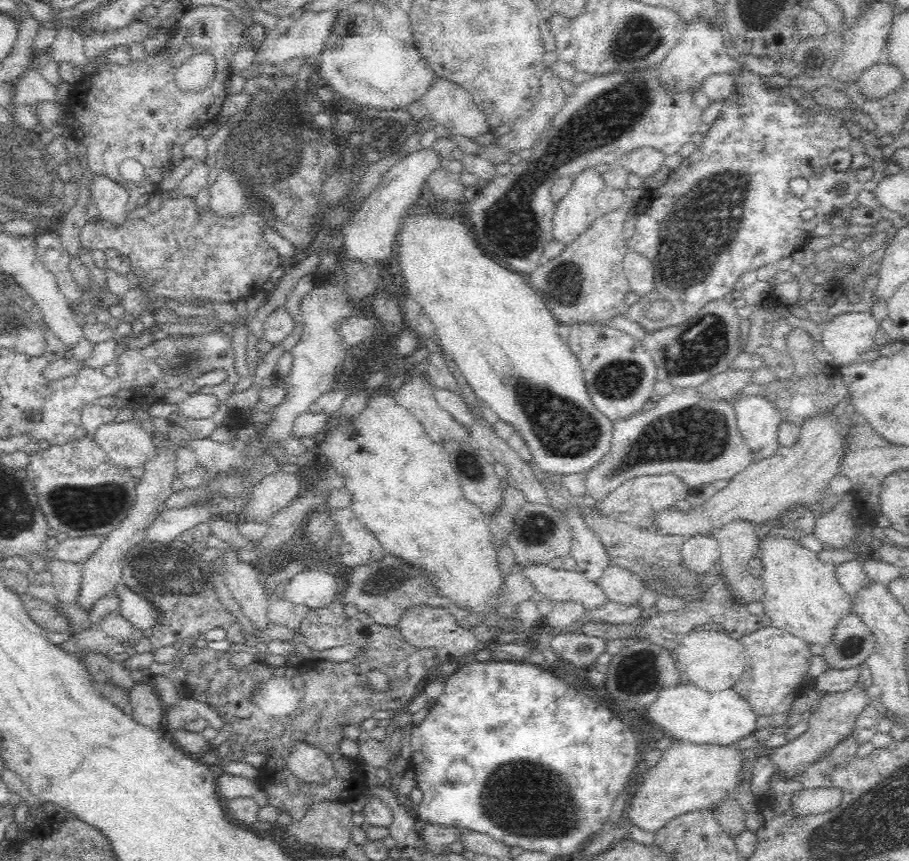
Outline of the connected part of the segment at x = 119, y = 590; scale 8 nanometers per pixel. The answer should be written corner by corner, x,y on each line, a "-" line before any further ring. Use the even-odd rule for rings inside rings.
123,582
114,586
111,596
118,599
118,612
129,620
134,628
150,631
152,622
156,622
156,613
148,601
136,596

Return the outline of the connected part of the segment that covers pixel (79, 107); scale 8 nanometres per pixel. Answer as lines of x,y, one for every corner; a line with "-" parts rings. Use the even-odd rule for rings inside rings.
208,5
184,8
180,20
174,24
174,30
163,35
164,45
158,54
126,65
103,61
95,73
74,84
70,90
73,98
66,103
65,108
74,118
71,136
86,148
86,154
83,156
87,162
86,172
92,174
93,178
104,177
116,181
119,185
128,186
118,176
118,164
126,158
133,158
142,164
148,180
158,186
164,172
174,165
171,156
176,137
187,127
204,128
209,126
209,122
214,125
219,118
218,112
227,94
224,89
224,78
230,74
228,62
231,62
234,50
242,44
243,39
246,39
241,34
243,28
240,21
226,8
-
200,53
212,55
214,63
212,80
204,88
183,88
175,81
175,74
192,55

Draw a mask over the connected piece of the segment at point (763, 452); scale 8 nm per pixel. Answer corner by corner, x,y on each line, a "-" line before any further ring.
743,397
734,404
737,429
753,456
753,461
772,456
780,447
779,428
782,424
774,403
762,397

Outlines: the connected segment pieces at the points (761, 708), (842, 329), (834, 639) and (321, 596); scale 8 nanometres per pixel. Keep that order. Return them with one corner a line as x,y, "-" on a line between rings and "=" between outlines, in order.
776,626
752,631
739,639
745,650
744,671
737,684
733,687
740,695
752,704
758,717
773,716
787,713
795,697
799,697
802,691
803,677
808,674
811,658
813,656
809,645
798,635
790,634
=
846,312
830,317
820,342
830,353
835,367
856,362
862,354
876,348
874,338
880,323
871,312
=
851,611
834,626
830,640
823,645
824,660
829,668
852,668
867,660
873,644
868,627
=
302,567
282,588
282,600
292,601
309,609
328,606
336,594
337,577
328,571

